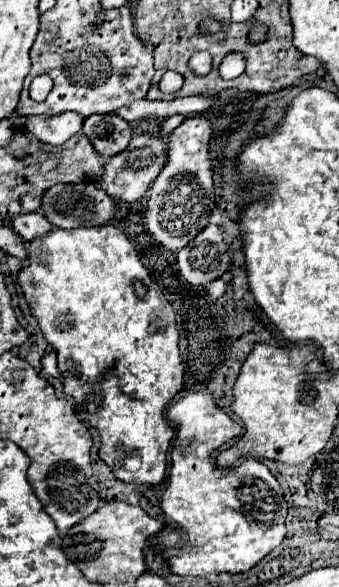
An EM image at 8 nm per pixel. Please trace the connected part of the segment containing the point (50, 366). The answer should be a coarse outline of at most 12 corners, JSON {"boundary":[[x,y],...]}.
{"boundary":[[50,352],[42,358],[44,372],[60,378],[56,354]]}

